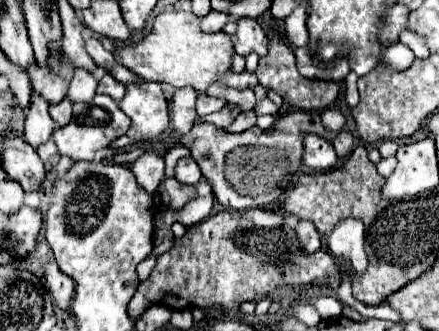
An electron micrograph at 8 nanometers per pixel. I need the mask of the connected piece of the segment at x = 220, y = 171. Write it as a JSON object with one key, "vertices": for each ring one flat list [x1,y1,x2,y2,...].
{"vertices":[[296,110,274,120,268,130,252,126,242,134,220,134,214,124,198,122,186,136,174,136,162,146,182,144,198,162,202,175,210,182,214,198,224,208,248,210,276,204,290,188,292,176,302,166,302,142,306,134,320,134,320,114]]}

